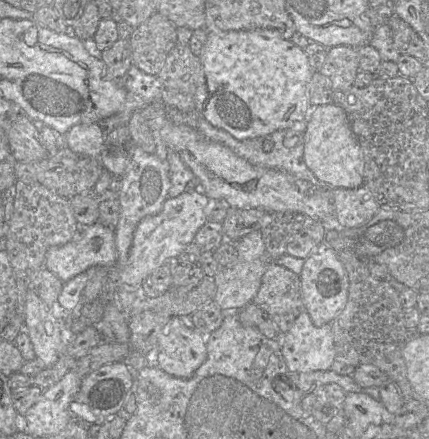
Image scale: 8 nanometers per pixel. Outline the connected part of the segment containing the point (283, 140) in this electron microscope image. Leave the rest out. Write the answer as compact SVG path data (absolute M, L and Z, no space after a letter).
M311 110L309 111L309 114L305 118L305 120L297 121L289 128L275 131L272 134L264 137L264 141L272 142L272 149L268 152L264 151L263 145L259 142L260 140L244 141L241 144L233 141L231 138L229 138L228 132L211 125L203 117L199 118L198 127L196 130L206 140L218 142L226 146L231 151L233 151L237 156L247 160L249 163L253 165L285 171L297 178L309 181L314 186L318 187L321 192L327 189L335 189L329 184L319 181L304 162L305 131L307 128L307 123L310 120L310 114Z

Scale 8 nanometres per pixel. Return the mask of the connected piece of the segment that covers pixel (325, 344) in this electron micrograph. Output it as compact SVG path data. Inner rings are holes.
M304 311L282 341L282 354L292 372L311 373L331 369L337 356L332 322L317 327Z

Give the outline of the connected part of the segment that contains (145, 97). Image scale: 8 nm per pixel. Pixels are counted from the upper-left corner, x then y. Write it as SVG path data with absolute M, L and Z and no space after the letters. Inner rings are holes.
M133 63L121 82L126 90L126 100L118 113L99 122L104 137L117 126L127 125L134 112L152 102L162 102L158 76L146 74Z

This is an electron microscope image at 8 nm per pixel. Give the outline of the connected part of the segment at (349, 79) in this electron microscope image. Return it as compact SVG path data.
M346 45L328 49L319 72L330 80L333 91L345 92L353 86L359 71L358 50Z

